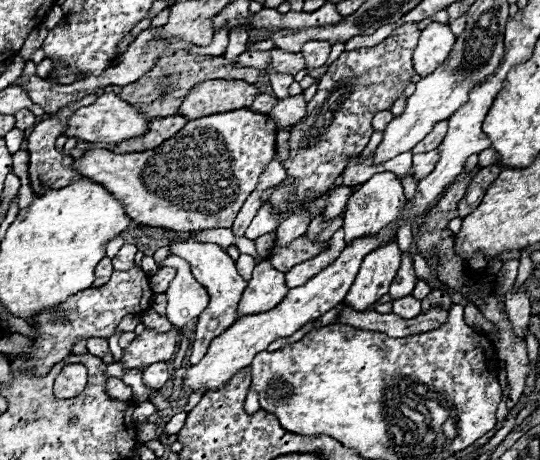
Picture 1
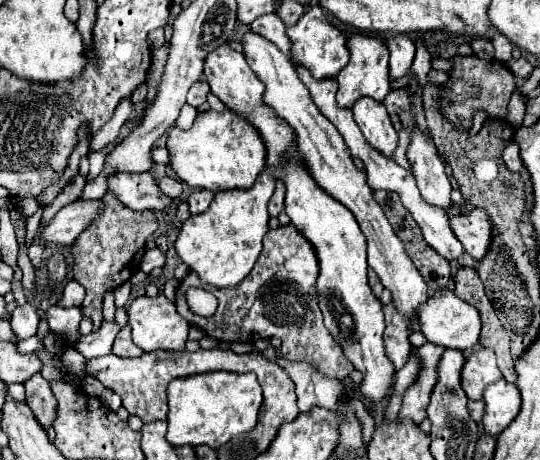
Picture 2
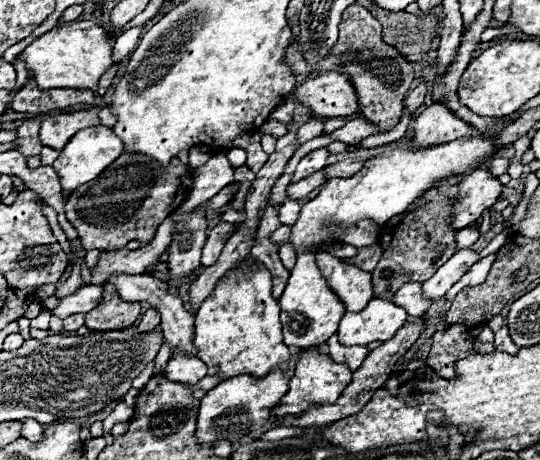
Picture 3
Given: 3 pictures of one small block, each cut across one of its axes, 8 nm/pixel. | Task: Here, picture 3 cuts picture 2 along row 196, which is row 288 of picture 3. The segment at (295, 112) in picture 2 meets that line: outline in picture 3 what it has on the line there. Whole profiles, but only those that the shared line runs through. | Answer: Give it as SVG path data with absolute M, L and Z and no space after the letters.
M318 252L316 264L318 264L320 272L324 274L326 282L330 284L330 288L344 302L346 312L358 312L358 310L366 308L368 302L374 298L370 272L344 264L342 260L334 258L328 252Z

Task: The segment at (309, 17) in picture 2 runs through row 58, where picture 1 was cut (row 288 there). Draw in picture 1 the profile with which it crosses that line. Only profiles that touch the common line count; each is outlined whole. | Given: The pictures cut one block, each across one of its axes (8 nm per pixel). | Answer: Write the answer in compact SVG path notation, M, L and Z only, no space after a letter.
M386 228L380 234L372 236L372 238L360 238L354 240L350 246L346 246L340 254L338 260L334 260L328 268L324 268L320 274L316 274L312 280L308 280L304 286L300 288L292 288L286 298L272 310L268 312L258 312L258 314L250 314L244 318L238 318L226 332L222 332L220 336L216 336L210 346L208 352L204 354L204 358L194 364L188 366L184 372L184 386L182 392L186 396L194 394L196 390L214 390L214 388L224 388L230 382L230 376L234 376L236 372L240 372L242 368L250 366L254 356L262 350L266 350L268 344L272 344L278 338L288 338L292 336L296 330L300 330L306 322L320 318L324 312L332 310L336 304L340 304L346 296L346 292L350 290L350 284L354 282L354 276L364 260L364 256L378 248L382 242L390 240L390 236L396 236L396 228Z

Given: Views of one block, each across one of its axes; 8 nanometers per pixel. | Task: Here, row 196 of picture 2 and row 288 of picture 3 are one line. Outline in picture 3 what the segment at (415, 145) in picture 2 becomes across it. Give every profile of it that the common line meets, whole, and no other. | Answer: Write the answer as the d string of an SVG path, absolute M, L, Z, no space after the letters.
M472 248L458 250L442 268L436 270L436 274L430 280L422 282L424 294L432 300L442 298L470 270L470 266L478 260L480 260L480 254L474 252Z

